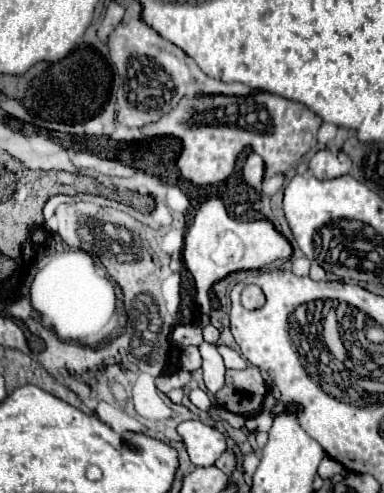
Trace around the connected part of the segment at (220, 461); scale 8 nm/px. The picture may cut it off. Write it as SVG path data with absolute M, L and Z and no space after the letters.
M224 451L224 453L216 459L214 467L218 467L220 471L224 471L224 473L230 477L230 475L232 475L232 471L234 471L234 467L236 467L236 459L234 459L234 455L232 455L232 453Z

